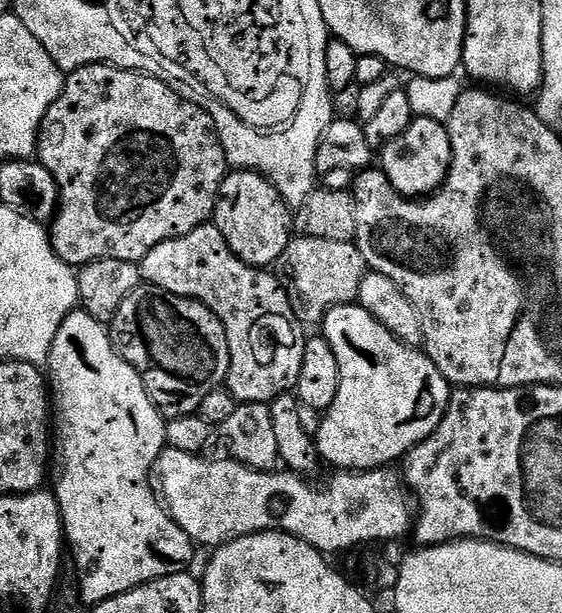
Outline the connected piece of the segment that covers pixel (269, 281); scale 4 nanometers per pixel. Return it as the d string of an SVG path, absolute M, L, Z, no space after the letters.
M213 224L197 226L184 236L169 238L156 244L156 248L152 248L152 252L148 252L148 256L142 258L140 269L145 285L155 286L169 294L204 304L218 317L220 324L226 329L230 349L230 367L224 386L239 403L269 404L281 394L289 394L297 387L300 368L304 364L304 348L308 334L307 331L302 331L303 323L296 313L295 303L283 279L270 274L274 272L269 269L249 266L247 262L236 257L232 248L228 248L224 236Z

